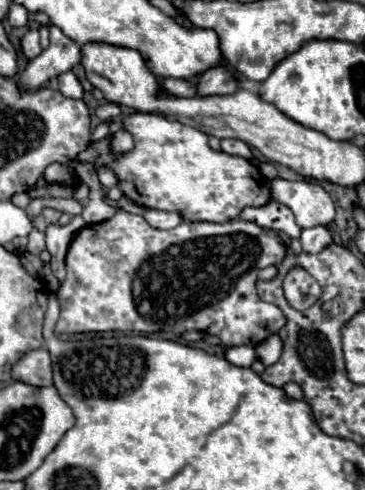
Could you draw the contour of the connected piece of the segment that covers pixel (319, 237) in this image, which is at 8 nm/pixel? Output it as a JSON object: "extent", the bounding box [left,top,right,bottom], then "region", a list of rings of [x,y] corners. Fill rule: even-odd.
{"extent":[299,225,333,253],"region":[[[321,225],[319,227],[311,227],[311,229],[303,229],[299,239],[301,239],[301,245],[303,245],[305,253],[319,253],[327,245],[333,243],[329,229],[321,227]]]}

